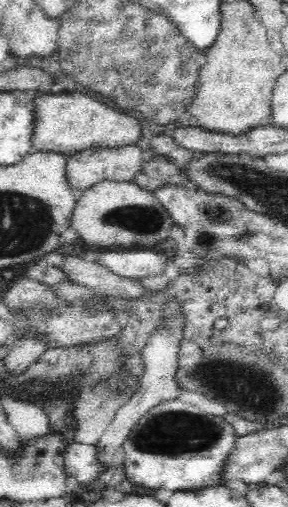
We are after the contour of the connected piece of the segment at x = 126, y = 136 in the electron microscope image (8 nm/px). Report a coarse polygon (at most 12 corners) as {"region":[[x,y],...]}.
{"region":[[79,92],[34,98],[33,150],[135,145],[136,118]]}

